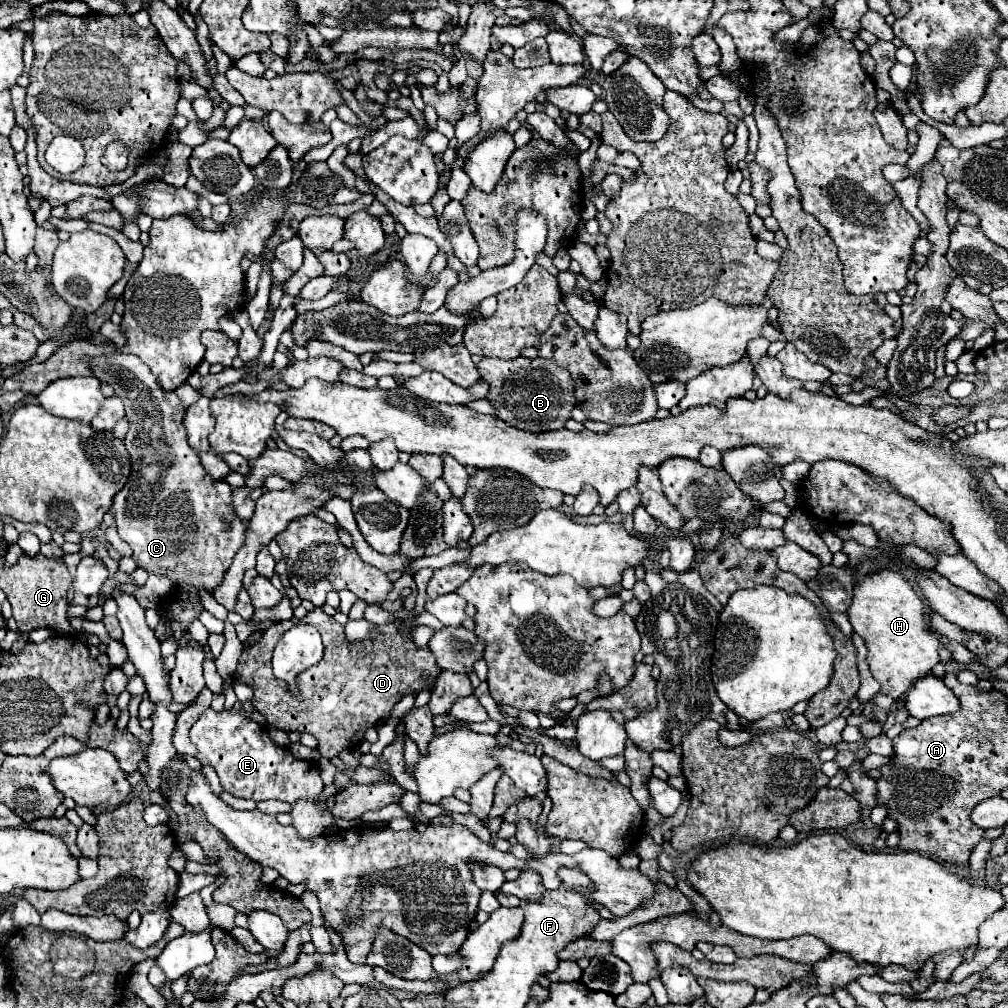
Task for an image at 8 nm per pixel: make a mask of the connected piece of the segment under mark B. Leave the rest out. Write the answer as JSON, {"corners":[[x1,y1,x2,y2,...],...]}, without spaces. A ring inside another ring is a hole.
{"corners":[[516,357,516,359,482,359,476,365,480,377,490,385,490,397,488,401,498,409,498,417,518,429,526,429,532,433,542,433,542,431,554,431,562,429,564,421,570,419,570,411,576,407,574,405,574,381,566,369,558,369,552,361,542,361,542,357,536,359,526,359,526,357]]}

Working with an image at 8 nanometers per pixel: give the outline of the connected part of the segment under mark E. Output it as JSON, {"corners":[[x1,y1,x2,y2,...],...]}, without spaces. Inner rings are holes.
{"corners":[[212,709,204,711,190,729,190,741,198,749,198,761,202,765,210,765,220,777,222,789,232,793,234,797,254,801,278,799,286,803,296,803,298,799,318,799,324,789,316,765,314,773,310,773,310,761,292,757,290,751,270,739,268,731,262,725,236,713,234,709,222,713,216,713]]}

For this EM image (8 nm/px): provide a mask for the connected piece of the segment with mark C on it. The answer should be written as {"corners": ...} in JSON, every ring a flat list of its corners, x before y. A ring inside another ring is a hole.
{"corners":[[102,353,98,355,98,359,90,359,90,369,94,377,98,377,102,383,108,383,124,401,126,419,130,421,124,443,132,457,132,475,126,487,114,497,112,505,118,535,134,549,132,559,138,567,146,569,148,573,158,573,172,579,174,591,168,595,166,603,162,603,162,609,164,615,172,619,168,623,174,635,180,639,188,631,190,623,198,619,198,613,204,609,200,605,200,589,212,595,216,585,220,585,222,575,230,567,236,551,244,545,246,523,236,515,232,507,232,487,226,481,214,481,202,467,200,457,188,445,186,429,182,425,186,407,180,403,176,393,164,391,150,369,138,357,128,353],[184,587,188,587,186,603,182,603]]}

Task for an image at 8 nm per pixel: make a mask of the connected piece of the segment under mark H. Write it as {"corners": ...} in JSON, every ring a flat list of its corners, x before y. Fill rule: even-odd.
{"corners":[[882,569,882,571,860,577,858,585,854,585,854,601,848,607,848,615,850,615,850,623,854,627,854,633,858,633,866,643,866,649,868,649,866,661,868,661,872,677,880,683,880,693,890,695,892,699,898,699,910,687,910,683,914,679,926,675,938,663,940,641,936,639,936,633,930,627,924,599,916,593,916,589,900,573]]}

